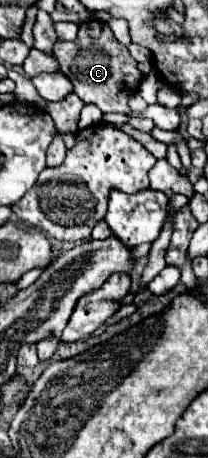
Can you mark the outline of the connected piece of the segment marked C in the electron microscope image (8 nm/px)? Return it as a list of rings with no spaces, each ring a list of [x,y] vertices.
[[[93,20],[89,24],[81,24],[77,40],[57,40],[53,54],[61,64],[61,72],[73,82],[75,94],[85,104],[95,104],[101,112],[129,112],[127,100],[129,96],[133,96],[133,92],[137,92],[141,72],[137,70],[137,62],[133,60],[129,50],[117,42],[117,38],[105,22]]]

